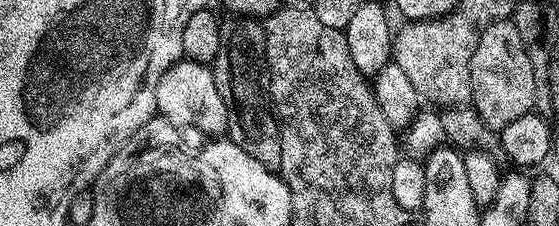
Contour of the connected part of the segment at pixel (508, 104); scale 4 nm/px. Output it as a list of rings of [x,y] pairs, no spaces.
[[[512,18],[497,19],[491,25],[487,25],[483,37],[479,37],[479,45],[475,45],[475,53],[471,57],[471,106],[493,131],[500,133],[507,125],[511,125],[511,121],[515,121],[515,117],[523,117],[534,110],[535,59],[532,59],[529,53],[530,48],[520,37]]]

